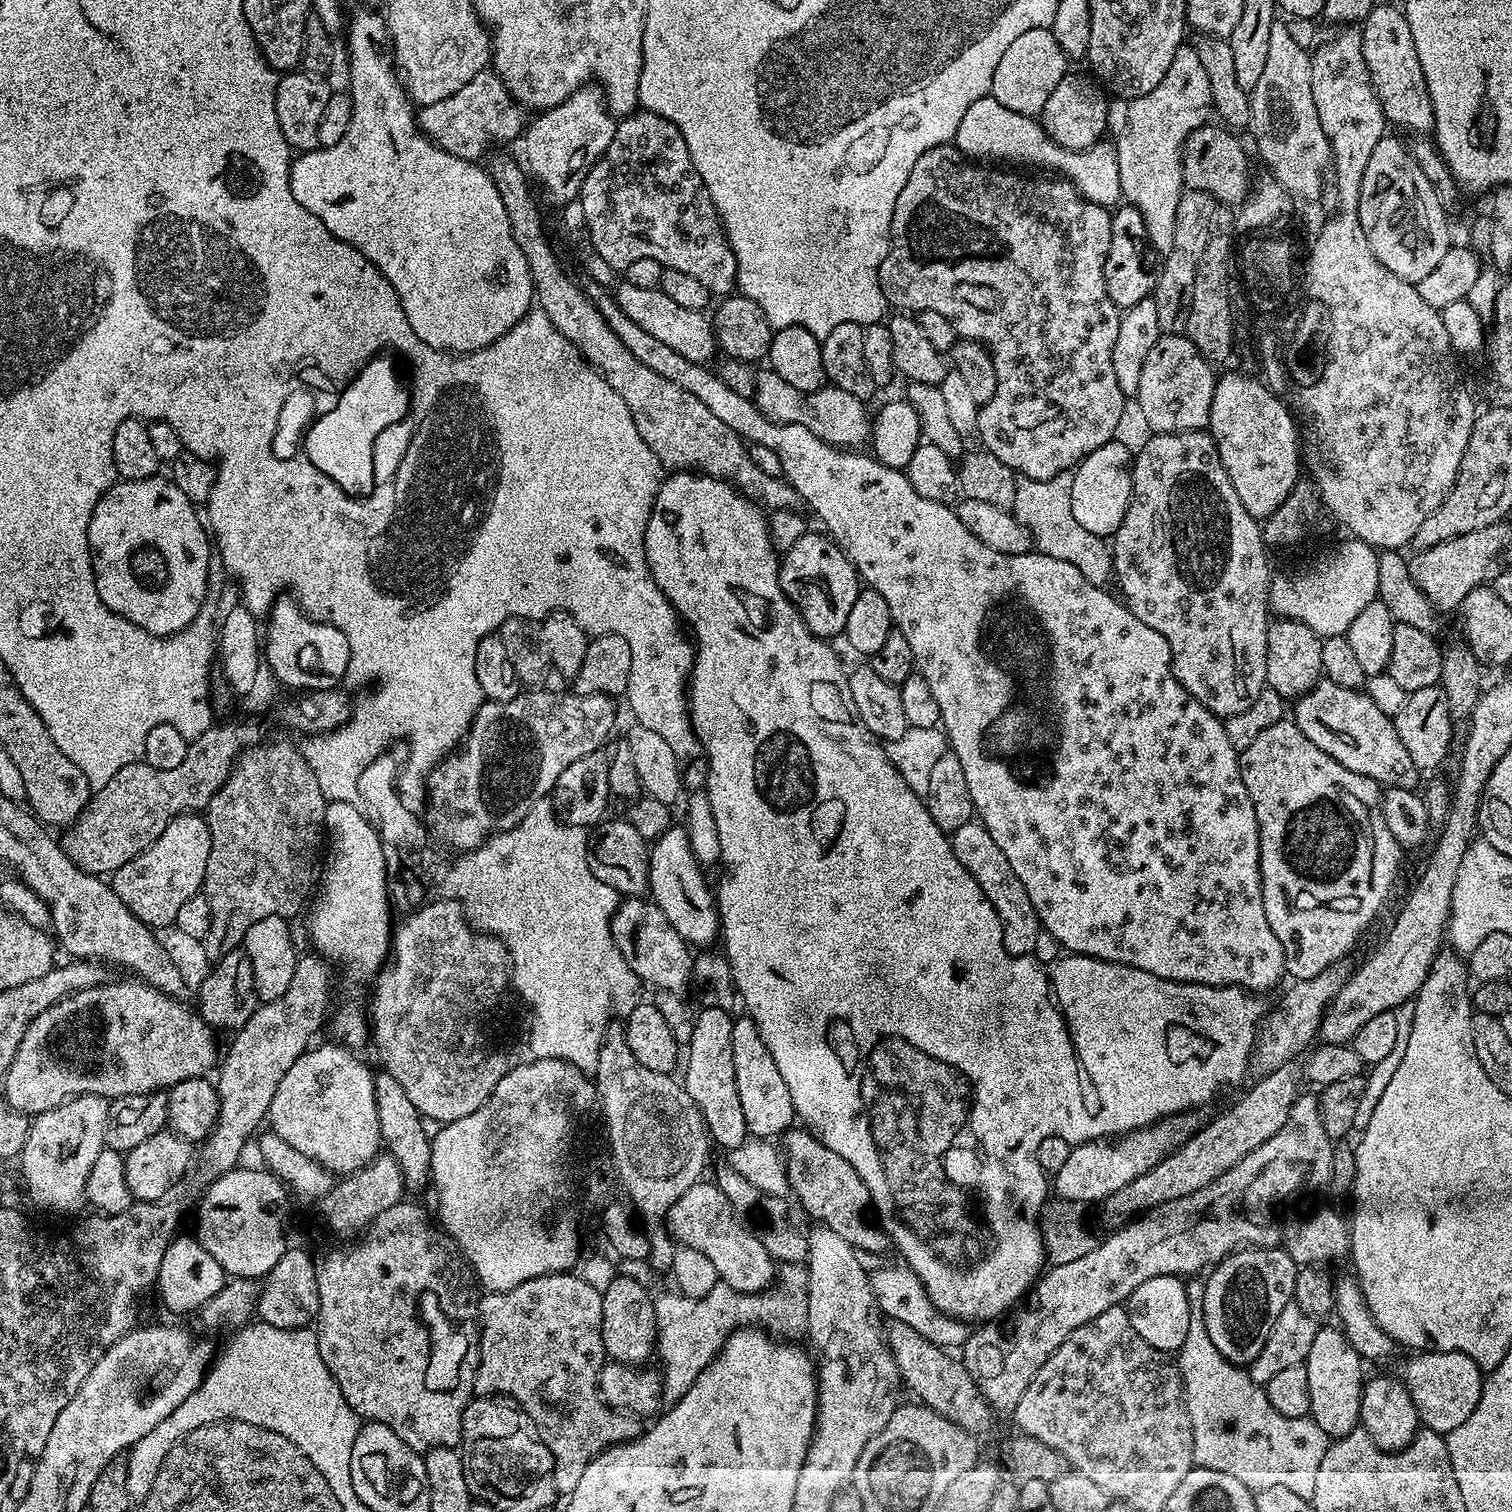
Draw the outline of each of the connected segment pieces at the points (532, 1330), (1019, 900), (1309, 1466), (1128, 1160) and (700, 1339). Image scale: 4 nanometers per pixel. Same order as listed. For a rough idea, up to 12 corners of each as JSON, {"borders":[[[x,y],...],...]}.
{"borders":[[[552,1272],[484,1292],[475,1395],[507,1398],[571,1494],[641,1417],[596,1383],[602,1298]],[[979,819],[950,833],[958,862],[1002,922],[1004,949],[1031,956],[1040,919]],[[1187,1285],[1193,1465],[1311,1500],[1330,1437],[1210,1342]],[[1178,1112],[1117,1140],[1077,1143],[1056,1196],[1103,1202],[1202,1127]],[[785,1264],[788,1296],[717,1282],[704,1296],[656,1292],[655,1351],[671,1406],[733,1332],[805,1331],[808,1270]]]}

